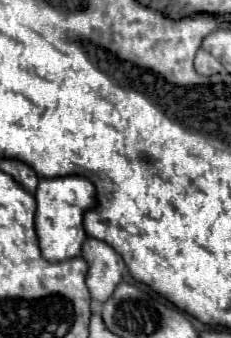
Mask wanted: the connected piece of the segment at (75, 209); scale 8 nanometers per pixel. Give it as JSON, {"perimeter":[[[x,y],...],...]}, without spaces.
{"perimeter":[[[67,175],[57,179],[41,179],[35,191],[37,211],[35,211],[35,231],[39,239],[41,255],[47,261],[65,261],[81,255],[81,245],[85,241],[83,213],[95,205],[95,187],[89,179],[81,175]]]}

